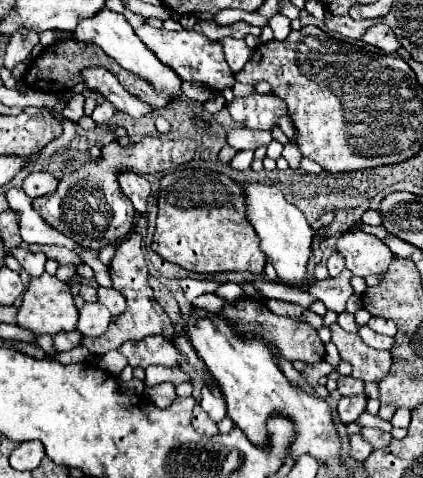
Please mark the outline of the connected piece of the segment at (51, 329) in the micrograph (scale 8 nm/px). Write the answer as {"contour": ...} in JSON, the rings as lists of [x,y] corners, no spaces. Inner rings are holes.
{"contour":[[[43,272],[43,276],[39,276],[39,278],[31,278],[29,286],[23,294],[23,304],[17,314],[17,324],[31,332],[43,332],[43,334],[51,334],[51,336],[61,330],[75,330],[77,308],[75,308],[69,284],[47,272]]]}

